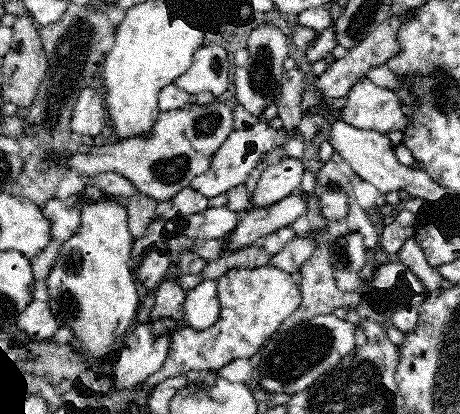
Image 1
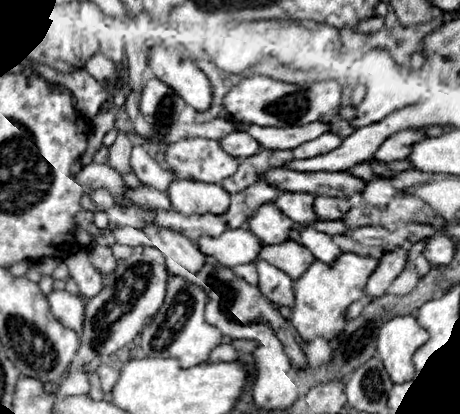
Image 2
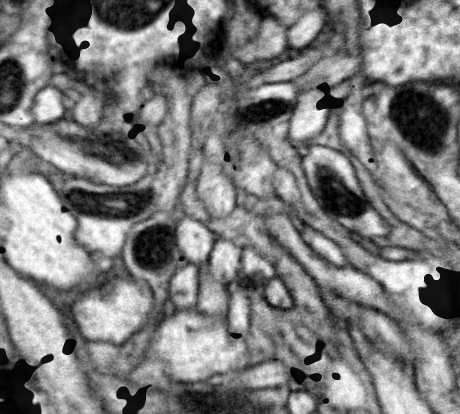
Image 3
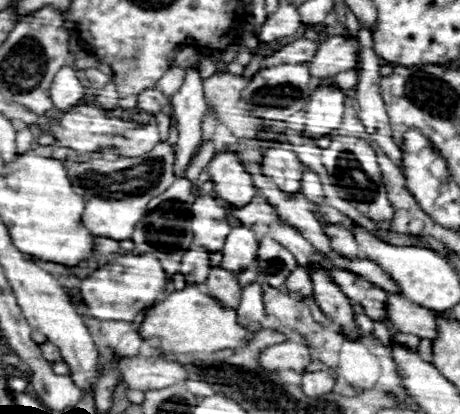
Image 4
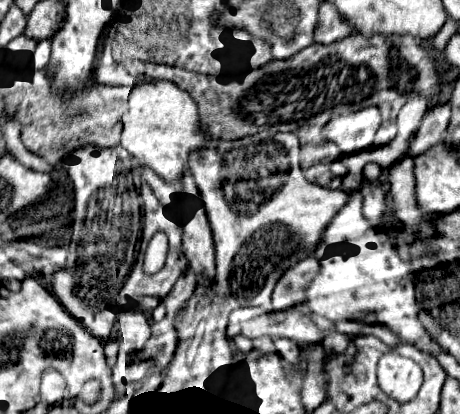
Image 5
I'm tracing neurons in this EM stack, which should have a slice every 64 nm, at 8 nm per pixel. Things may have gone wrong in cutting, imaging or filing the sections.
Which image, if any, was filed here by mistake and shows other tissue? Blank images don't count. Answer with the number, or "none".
5

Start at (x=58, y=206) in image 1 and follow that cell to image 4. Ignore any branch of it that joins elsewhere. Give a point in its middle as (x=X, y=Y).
(x=290, y=355)

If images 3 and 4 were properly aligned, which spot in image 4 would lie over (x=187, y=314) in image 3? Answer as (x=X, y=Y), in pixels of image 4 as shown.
(x=197, y=291)

